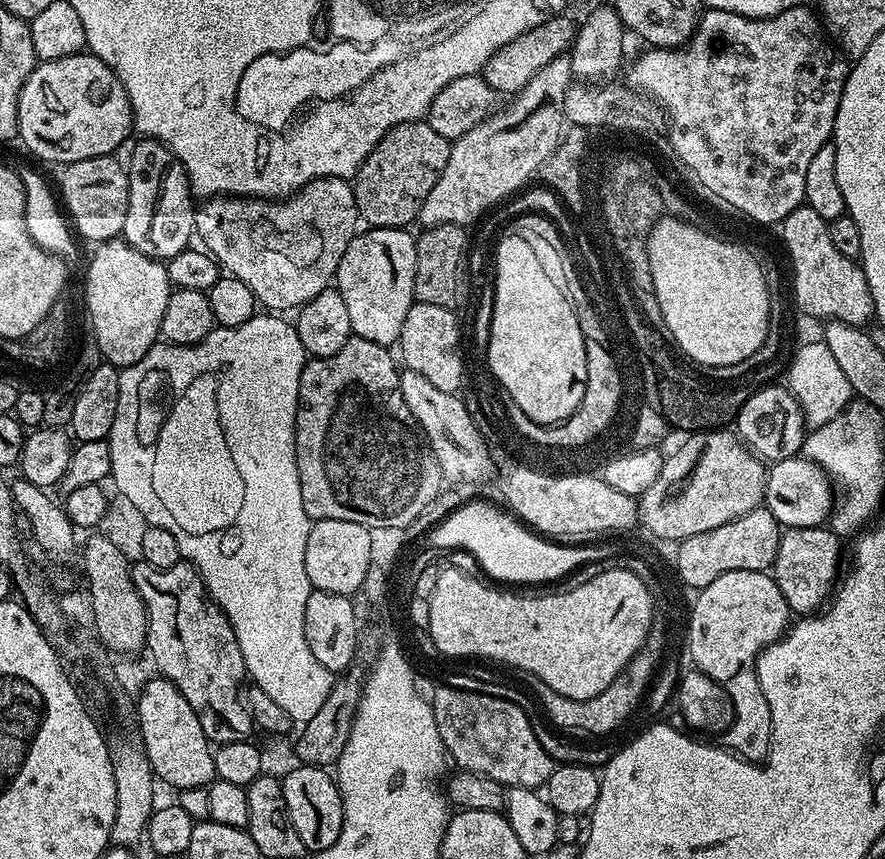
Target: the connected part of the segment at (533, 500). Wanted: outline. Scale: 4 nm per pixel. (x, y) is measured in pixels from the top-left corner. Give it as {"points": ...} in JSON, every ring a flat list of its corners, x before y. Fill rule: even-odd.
{"points":[[510,469,506,474,502,489,499,490,499,495,504,497,505,502,503,501,503,503,527,527,545,538,559,538,564,542,584,542,587,541,584,540,587,536,600,538,603,537,600,536,603,532,628,532,632,527,637,527,638,524,637,497,622,494,622,490,614,490,614,486,606,486,603,475,593,474,588,470,575,471,571,475,544,479,544,476,538,476,536,473]]}

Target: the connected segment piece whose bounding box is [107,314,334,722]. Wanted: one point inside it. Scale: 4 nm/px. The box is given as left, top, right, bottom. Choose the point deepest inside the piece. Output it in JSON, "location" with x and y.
{"location":[204,443]}

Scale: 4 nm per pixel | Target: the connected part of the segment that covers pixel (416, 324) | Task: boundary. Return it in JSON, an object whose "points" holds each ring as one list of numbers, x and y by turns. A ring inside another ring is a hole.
{"points":[[413,302,406,314,406,322,402,322,402,334,398,341,399,359,404,359,403,367,409,372,426,378,426,382,438,386,438,390,459,393,460,383,464,380,464,360,460,357,460,324,456,321,457,313,450,308]]}

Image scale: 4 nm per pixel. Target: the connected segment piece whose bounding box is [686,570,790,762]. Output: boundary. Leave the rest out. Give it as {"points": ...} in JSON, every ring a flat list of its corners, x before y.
{"points":[[750,570,722,574,722,578,714,578,710,586,699,589,695,596,686,643,692,647,692,656,700,660,700,668,712,672,716,680,724,680,728,692,732,692,732,700,736,700,736,728,728,736,728,749,744,760,767,761,772,746,772,715,762,694,756,659,789,627,786,598,782,598,782,590,778,590,768,572]]}

